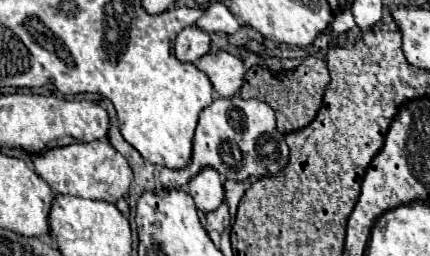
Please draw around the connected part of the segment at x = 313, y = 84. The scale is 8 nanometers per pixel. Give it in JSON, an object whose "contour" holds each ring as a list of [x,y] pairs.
{"contour":[[[306,56],[296,68],[280,70],[280,72],[276,72],[274,68],[266,66],[266,64],[254,64],[248,68],[248,72],[244,76],[240,96],[258,98],[258,100],[270,104],[272,110],[276,112],[278,130],[282,134],[286,134],[286,132],[304,128],[306,124],[310,124],[314,120],[314,116],[322,104],[322,94],[324,94],[324,88],[328,82],[330,82],[330,76],[328,76],[326,62],[322,62],[314,56]]]}

